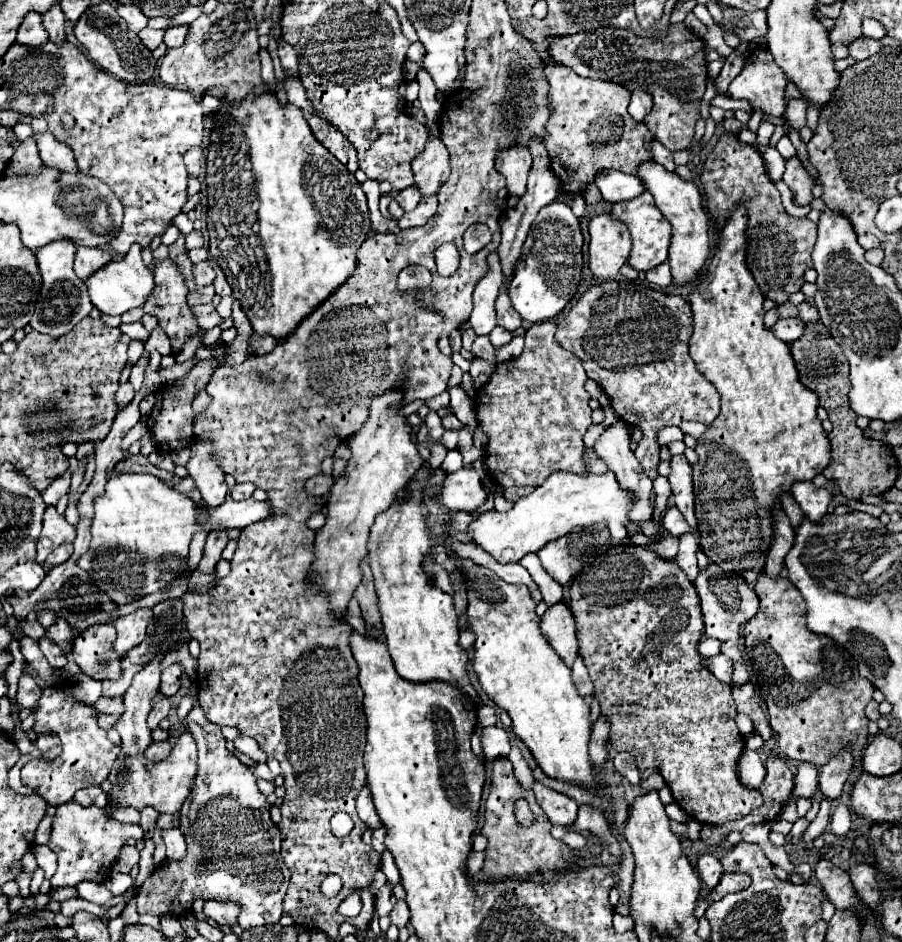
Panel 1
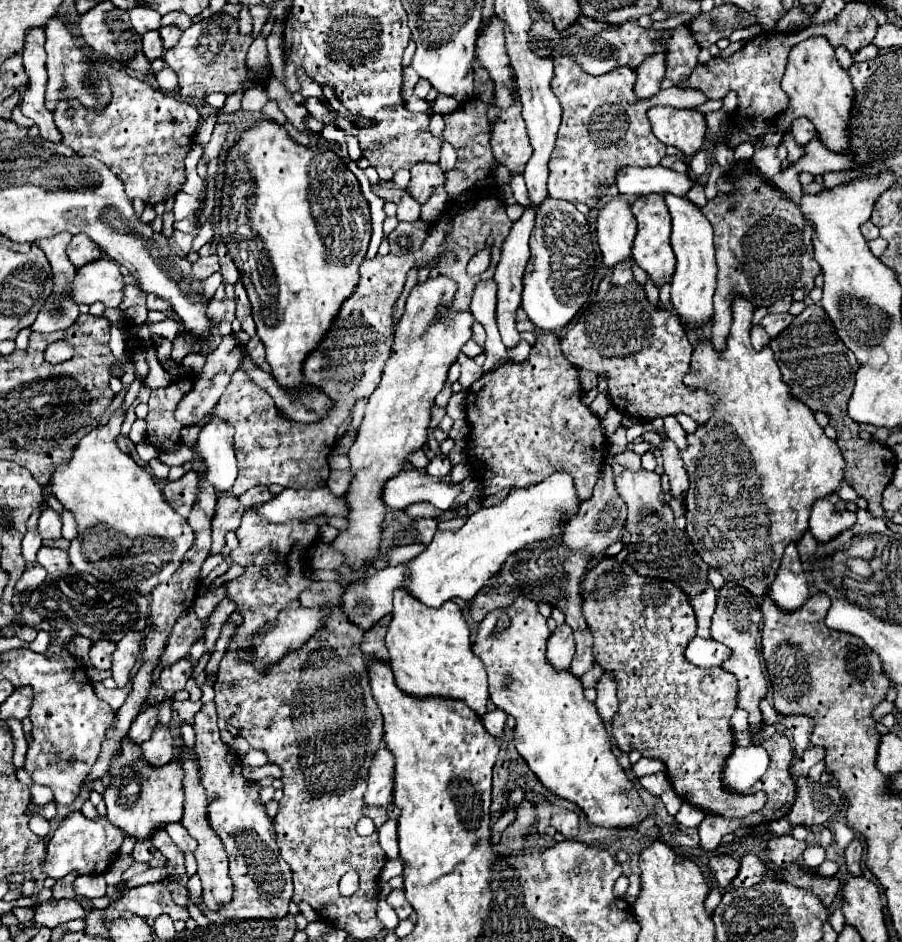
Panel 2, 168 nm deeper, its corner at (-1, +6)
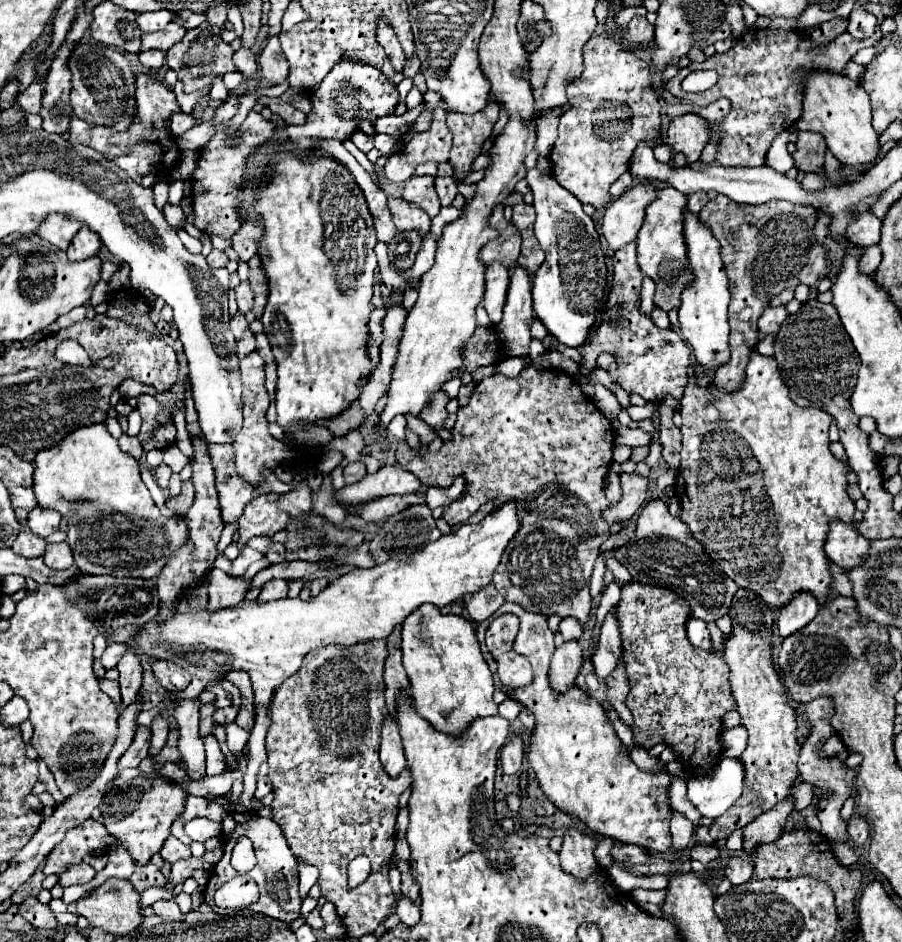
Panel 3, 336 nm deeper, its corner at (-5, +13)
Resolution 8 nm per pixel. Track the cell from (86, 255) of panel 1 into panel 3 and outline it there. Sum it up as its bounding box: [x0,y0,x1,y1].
[67,226,101,262]

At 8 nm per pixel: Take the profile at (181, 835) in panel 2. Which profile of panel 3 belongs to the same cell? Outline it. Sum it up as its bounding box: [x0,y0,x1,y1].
[183,818,221,842]

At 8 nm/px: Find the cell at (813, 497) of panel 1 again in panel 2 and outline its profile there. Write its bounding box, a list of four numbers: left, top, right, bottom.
[809,499,857,543]

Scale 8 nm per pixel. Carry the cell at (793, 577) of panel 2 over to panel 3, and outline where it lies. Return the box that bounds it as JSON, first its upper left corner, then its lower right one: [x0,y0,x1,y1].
[777,590,819,638]

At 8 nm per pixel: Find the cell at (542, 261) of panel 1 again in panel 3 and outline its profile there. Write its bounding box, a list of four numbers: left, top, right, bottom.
[525,168,607,346]

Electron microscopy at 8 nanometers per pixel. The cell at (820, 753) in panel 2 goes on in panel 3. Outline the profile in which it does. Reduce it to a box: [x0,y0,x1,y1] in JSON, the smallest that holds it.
[821,736,845,756]

